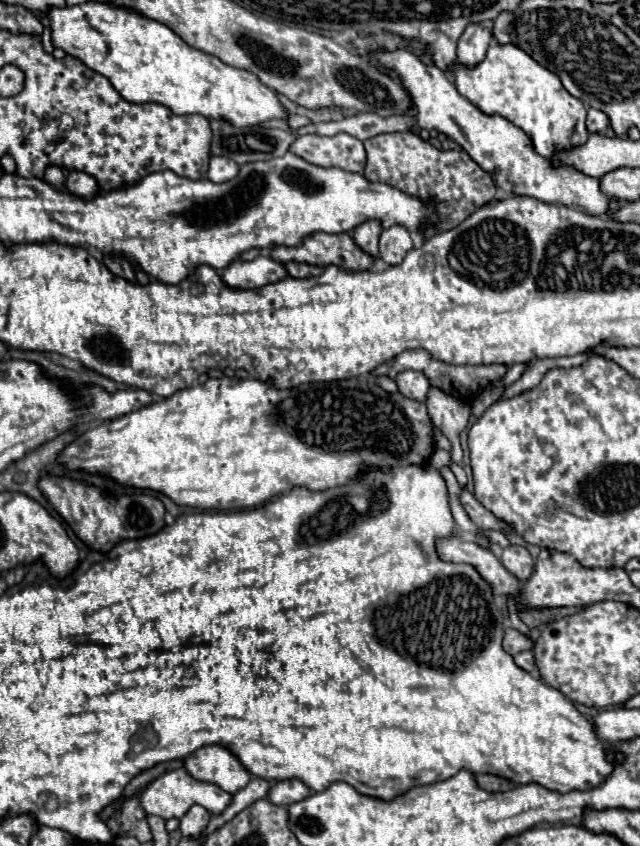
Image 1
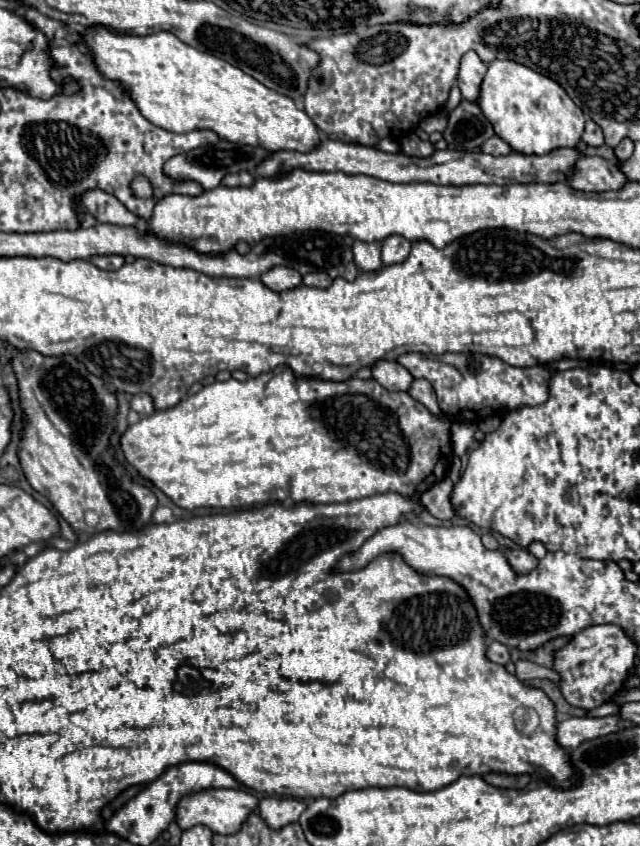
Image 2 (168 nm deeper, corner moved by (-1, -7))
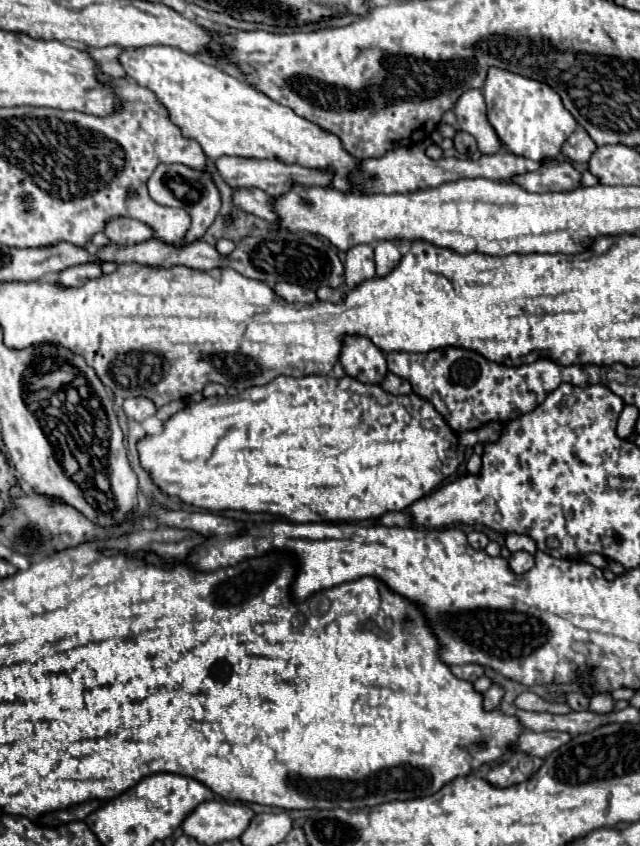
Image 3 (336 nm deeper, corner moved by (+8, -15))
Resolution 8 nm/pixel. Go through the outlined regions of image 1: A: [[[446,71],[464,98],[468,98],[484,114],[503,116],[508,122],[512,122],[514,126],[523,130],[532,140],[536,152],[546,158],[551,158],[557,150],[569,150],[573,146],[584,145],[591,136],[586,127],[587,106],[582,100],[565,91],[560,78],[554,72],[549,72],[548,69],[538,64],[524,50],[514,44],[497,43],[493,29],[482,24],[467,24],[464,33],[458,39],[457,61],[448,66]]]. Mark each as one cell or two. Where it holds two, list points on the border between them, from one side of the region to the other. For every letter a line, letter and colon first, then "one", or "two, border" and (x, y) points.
A: two, border (494, 39), (489, 43), (483, 58), (477, 63), (469, 66), (457, 61)

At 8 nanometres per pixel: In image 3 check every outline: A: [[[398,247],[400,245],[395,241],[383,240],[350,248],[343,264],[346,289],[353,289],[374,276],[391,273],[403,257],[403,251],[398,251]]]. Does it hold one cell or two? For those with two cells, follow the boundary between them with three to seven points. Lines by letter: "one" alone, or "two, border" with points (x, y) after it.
A: two, border (373, 244), (374, 271), (376, 275)

